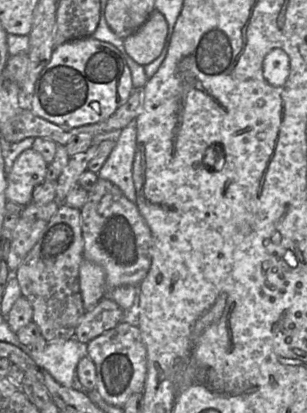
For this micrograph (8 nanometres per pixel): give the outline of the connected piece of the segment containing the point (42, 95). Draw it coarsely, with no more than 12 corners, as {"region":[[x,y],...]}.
{"region":[[114,46],[55,47],[28,110],[58,126],[108,119],[133,90]]}

